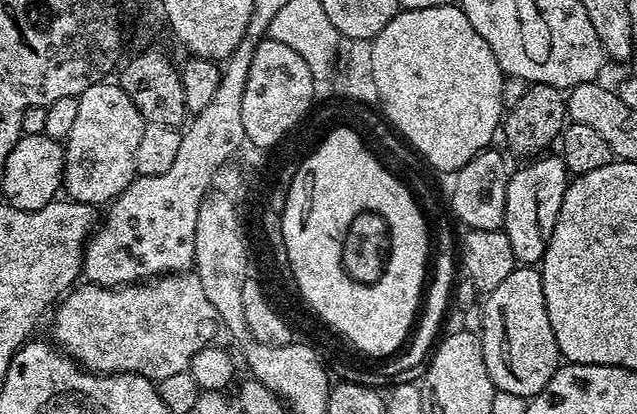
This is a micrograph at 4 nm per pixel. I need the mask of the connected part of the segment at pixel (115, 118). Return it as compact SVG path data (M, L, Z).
M102 81L91 85L79 97L79 113L71 133L63 141L65 148L65 181L63 191L74 203L87 203L90 205L108 205L116 199L127 185L132 183L137 175L135 165L135 152L139 149L139 137L143 137L146 123L141 120L139 109L131 105L131 97L123 93L123 89L116 82Z

